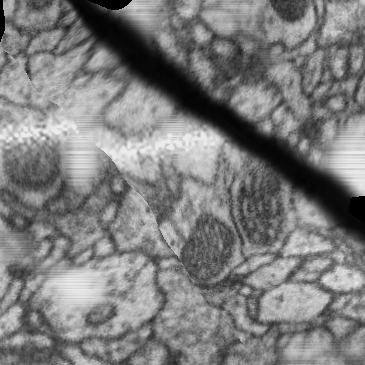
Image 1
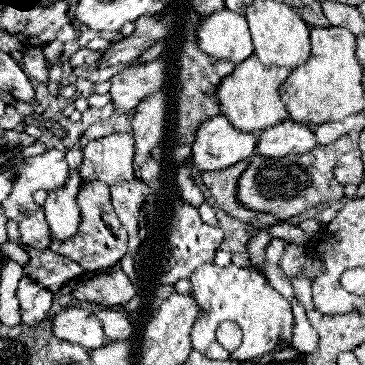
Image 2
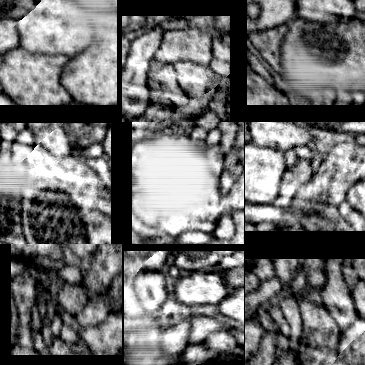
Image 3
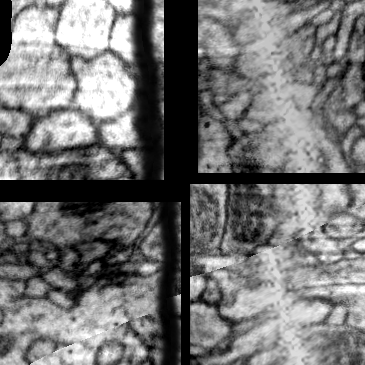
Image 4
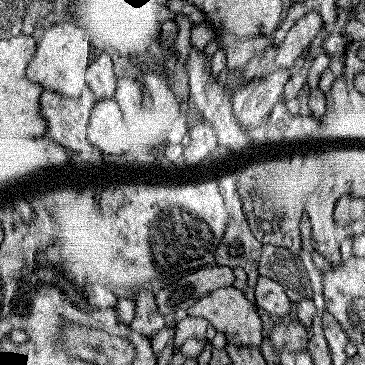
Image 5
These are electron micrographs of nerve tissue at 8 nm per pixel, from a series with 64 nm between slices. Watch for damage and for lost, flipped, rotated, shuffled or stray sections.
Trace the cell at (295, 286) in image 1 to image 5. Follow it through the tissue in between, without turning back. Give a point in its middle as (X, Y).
(231, 312)

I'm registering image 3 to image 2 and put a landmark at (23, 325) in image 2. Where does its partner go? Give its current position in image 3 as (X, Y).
(140, 312)

